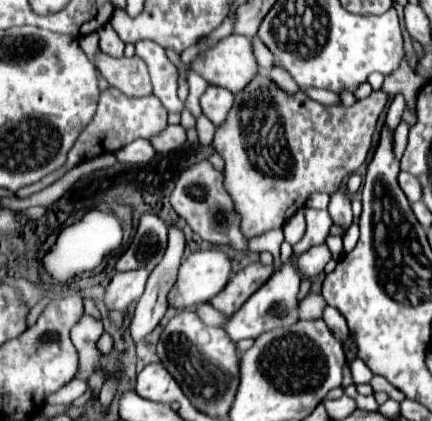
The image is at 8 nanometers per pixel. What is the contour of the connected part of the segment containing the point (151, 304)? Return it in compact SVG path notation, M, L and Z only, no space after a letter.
M176 223L168 225L168 247L166 247L164 259L150 273L146 291L136 303L136 311L130 325L134 341L140 341L142 337L146 337L164 317L168 309L166 295L176 281L176 273L178 273L184 249L186 249L186 237L182 227L178 227Z

